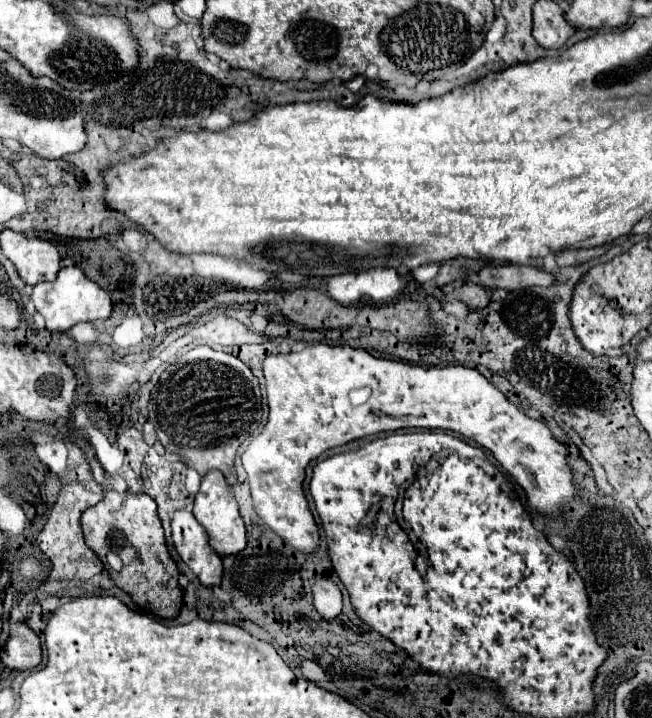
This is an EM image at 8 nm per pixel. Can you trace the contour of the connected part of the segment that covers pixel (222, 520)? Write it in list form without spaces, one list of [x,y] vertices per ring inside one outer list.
[[[210,470],[200,484],[200,490],[194,498],[194,516],[196,520],[206,528],[208,536],[210,536],[210,546],[214,548],[216,554],[220,556],[228,556],[228,554],[238,554],[246,548],[246,528],[244,522],[238,514],[238,504],[236,498],[228,486],[228,482],[224,480],[222,472],[218,470]]]

